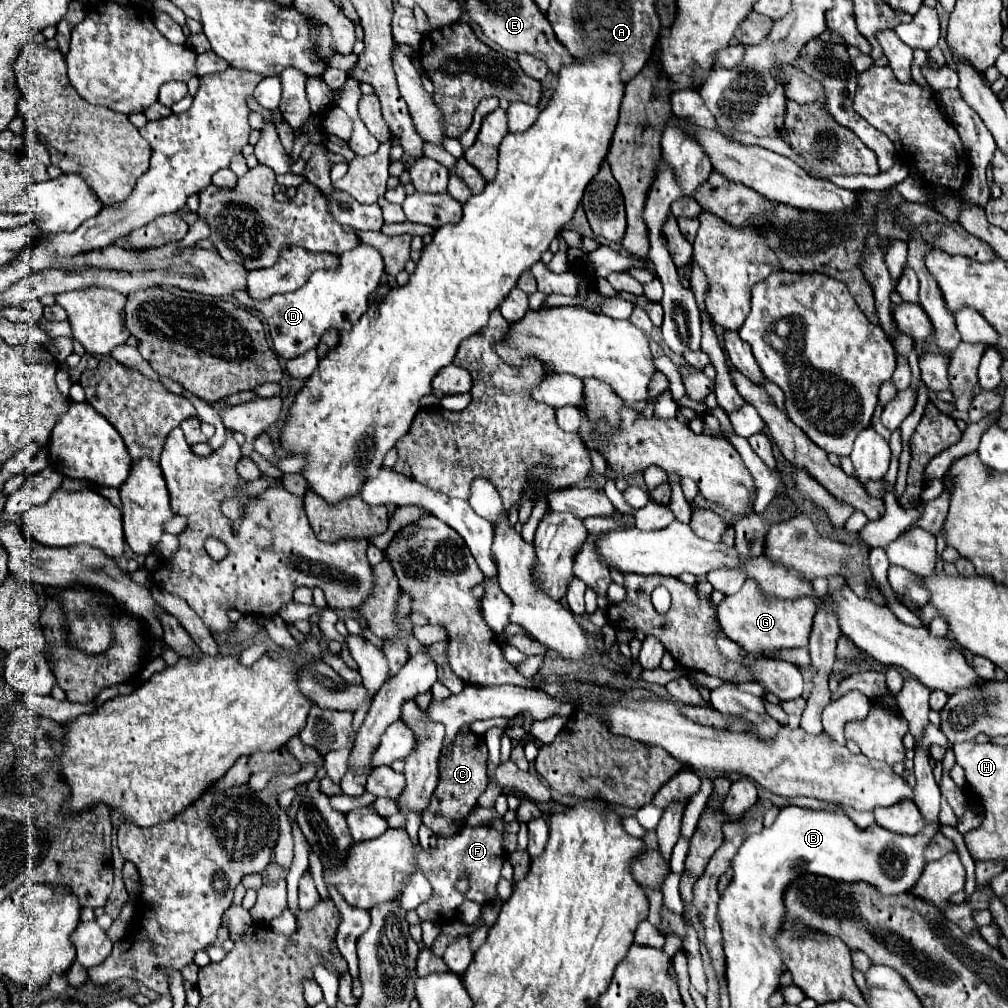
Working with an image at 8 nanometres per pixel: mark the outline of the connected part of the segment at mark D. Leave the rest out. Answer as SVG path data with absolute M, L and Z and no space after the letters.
M359 244L351 252L341 254L341 264L335 270L319 270L311 274L309 282L297 292L275 294L267 300L251 300L244 290L236 290L233 297L239 304L263 314L273 340L273 350L279 358L291 360L303 356L319 344L325 330L349 330L367 310L367 298L377 288L383 274L381 252L369 244Z

